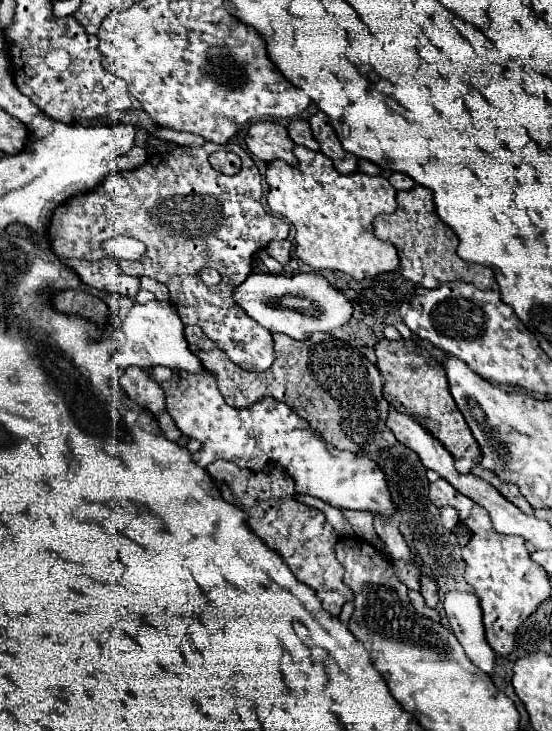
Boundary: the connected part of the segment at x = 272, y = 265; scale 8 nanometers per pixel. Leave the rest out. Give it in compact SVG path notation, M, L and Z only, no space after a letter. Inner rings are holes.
M266 250L264 252L260 252L260 260L264 262L264 266L272 272L272 274L282 274L282 270L284 270L284 266L280 264L280 262L276 262Z

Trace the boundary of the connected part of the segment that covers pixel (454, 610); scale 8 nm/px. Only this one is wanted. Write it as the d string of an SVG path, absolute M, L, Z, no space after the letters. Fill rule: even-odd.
M446 592L442 606L450 628L458 638L460 646L464 648L468 660L486 676L492 676L496 656L490 644L486 642L478 596L470 592Z

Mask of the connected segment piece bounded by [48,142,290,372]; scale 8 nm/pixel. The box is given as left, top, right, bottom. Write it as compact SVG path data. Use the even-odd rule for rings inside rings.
M212 142L200 148L174 148L164 156L148 156L146 164L136 170L112 172L92 192L72 196L54 210L48 242L60 260L100 260L106 256L102 244L120 234L144 242L146 254L140 260L116 260L122 272L136 278L148 276L166 284L170 302L186 326L200 326L240 368L262 372L274 362L272 334L246 316L232 294L250 276L252 256L272 240L288 238L290 224L284 218L268 214L260 204L262 182L250 154L234 142L226 146L242 158L242 172L236 176L220 174L210 166L208 156L220 150ZM202 268L218 270L222 280L216 286L206 286L198 276Z

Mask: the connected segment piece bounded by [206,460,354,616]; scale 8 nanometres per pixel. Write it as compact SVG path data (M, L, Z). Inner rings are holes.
M228 460L212 462L206 472L212 476L214 484L218 486L222 498L248 514L248 526L266 542L274 552L286 560L292 574L304 582L306 586L318 592L322 606L332 614L338 616L342 606L354 600L352 590L342 582L344 568L334 556L334 544L338 540L334 528L326 522L324 514L316 508L304 506L294 498L294 482L288 476L274 468L268 474L254 472L248 468L240 468Z

